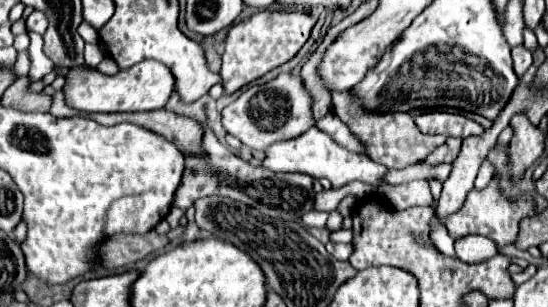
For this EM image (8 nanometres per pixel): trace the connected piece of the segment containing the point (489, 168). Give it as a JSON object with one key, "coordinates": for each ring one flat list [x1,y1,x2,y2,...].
{"coordinates":[[483,160,479,172,477,174,477,177,475,179,475,189,481,190,485,188,488,183,491,181,492,176,494,173,494,167,493,165,487,160]]}

